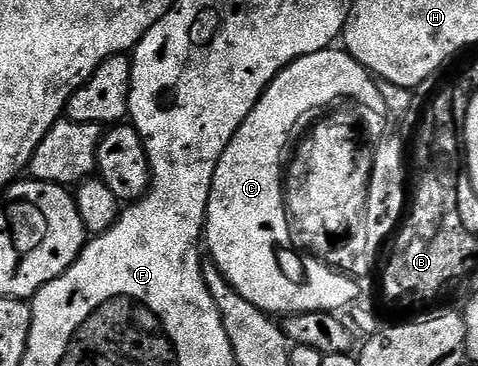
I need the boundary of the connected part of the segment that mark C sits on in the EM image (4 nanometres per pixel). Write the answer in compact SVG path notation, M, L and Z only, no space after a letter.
M330 49L311 53L307 57L299 57L291 65L287 65L267 85L267 89L259 97L255 109L239 125L239 129L231 137L227 149L223 149L223 157L219 157L219 165L215 169L215 177L211 181L211 197L205 214L204 242L209 243L208 254L223 273L233 290L249 301L251 305L258 307L270 317L288 317L302 315L312 311L340 312L358 300L353 294L353 285L345 283L345 279L335 281L333 277L324 272L324 268L316 264L306 263L302 254L287 245L286 223L281 214L282 200L276 196L278 177L276 175L281 158L283 157L283 134L287 133L287 125L291 118L299 114L300 108L307 105L323 104L327 99L333 99L333 95L347 95L360 100L373 111L389 115L387 104L383 101L383 95L379 93L378 80L370 75L355 57L351 57L344 49Z

